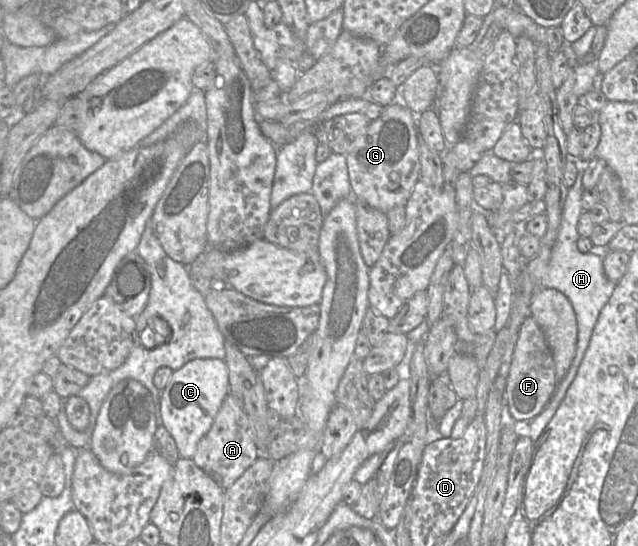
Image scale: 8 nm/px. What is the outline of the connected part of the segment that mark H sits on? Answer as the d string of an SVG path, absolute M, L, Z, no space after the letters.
M569 153L566 155L566 160L575 164L578 171L577 178L574 185L569 188L566 201L564 203L557 241L551 251L548 273L543 277L541 284L543 288L552 288L562 292L571 302L576 315L578 340L576 345L576 354L567 374L558 383L556 390L546 407L529 423L529 437L533 441L535 441L540 436L541 432L549 423L557 411L561 401L563 400L567 389L574 380L586 349L589 345L592 331L597 322L600 311L610 299L616 285L606 277L603 269L602 257L593 253L581 253L578 250L577 241L580 236L577 230L577 224L580 215L583 213L581 204L581 198L584 189L582 185L582 177L590 161L583 160L580 157L571 155Z

